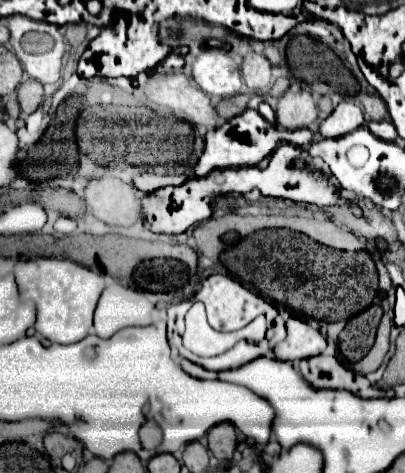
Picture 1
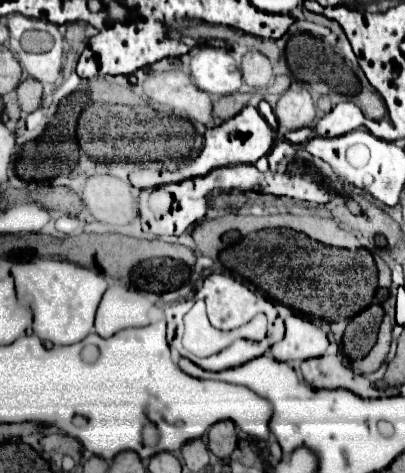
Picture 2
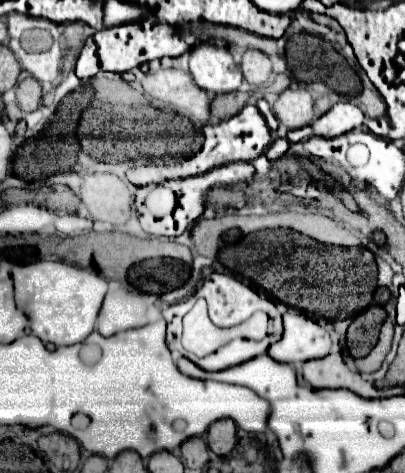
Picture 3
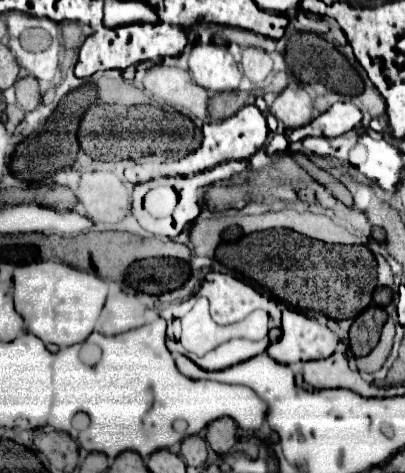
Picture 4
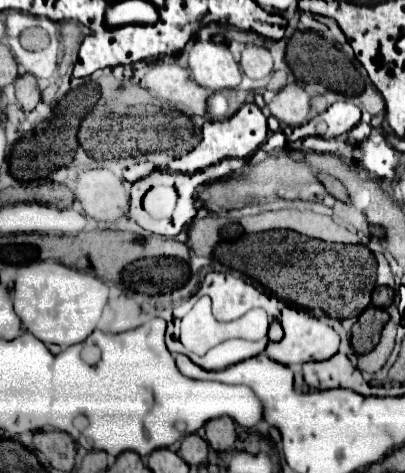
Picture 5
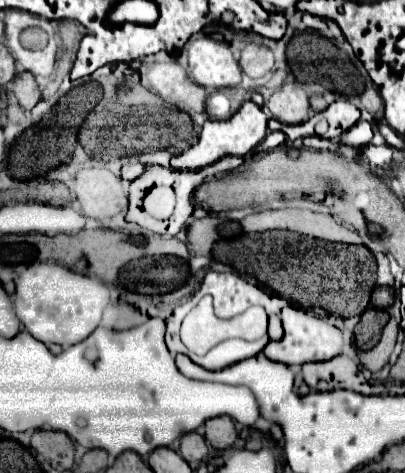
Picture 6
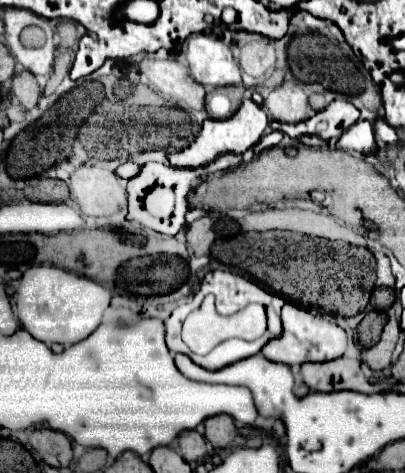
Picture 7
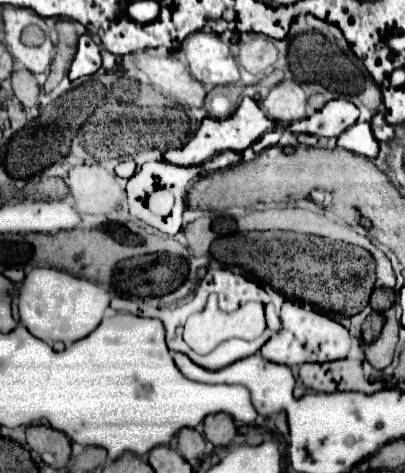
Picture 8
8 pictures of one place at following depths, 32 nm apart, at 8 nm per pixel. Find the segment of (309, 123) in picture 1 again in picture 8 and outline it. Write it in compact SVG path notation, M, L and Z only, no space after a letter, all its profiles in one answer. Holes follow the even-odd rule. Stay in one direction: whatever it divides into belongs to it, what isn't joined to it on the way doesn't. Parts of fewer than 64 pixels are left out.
M282 80L260 100L260 108L274 122L294 122L308 116L306 100L308 96L296 80Z

